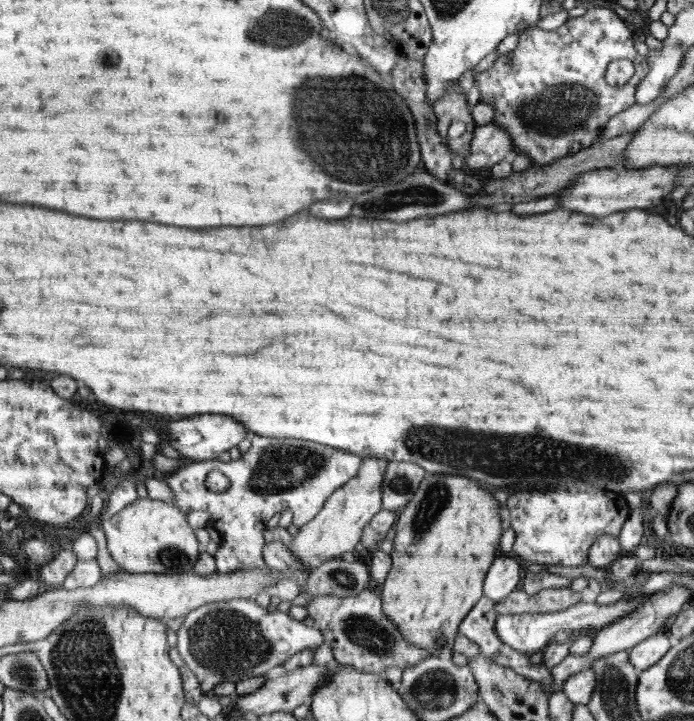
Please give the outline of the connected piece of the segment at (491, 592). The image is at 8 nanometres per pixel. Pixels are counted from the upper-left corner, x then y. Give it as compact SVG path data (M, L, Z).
M502 552L502 558L493 562L486 575L484 596L495 603L504 600L520 586L520 570L520 560L514 554L511 556Z

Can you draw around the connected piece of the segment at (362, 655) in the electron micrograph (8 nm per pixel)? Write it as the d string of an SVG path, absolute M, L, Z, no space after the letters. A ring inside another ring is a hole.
M364 589L345 599L340 596L316 596L305 606L315 627L322 631L324 640L330 642L335 662L356 667L360 671L383 674L386 666L405 669L430 656L430 650L410 646L400 630L382 612L382 598L378 590Z

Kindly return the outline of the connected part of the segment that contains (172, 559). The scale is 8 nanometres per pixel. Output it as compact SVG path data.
M138 497L120 512L102 518L109 553L122 571L132 574L184 574L197 564L200 544L194 528L186 522L186 512L176 505L149 497Z

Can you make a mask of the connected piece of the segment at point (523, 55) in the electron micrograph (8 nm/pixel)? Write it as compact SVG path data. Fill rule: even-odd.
M590 8L586 14L580 17L569 17L563 25L560 25L554 30L544 30L543 28L534 25L533 27L526 27L522 34L519 35L519 41L516 48L510 54L502 54L498 56L498 59L494 61L492 67L474 75L476 80L476 86L478 86L478 92L480 92L479 102L488 102L494 106L494 119L492 124L496 126L502 126L502 130L508 130L510 135L514 138L515 151L526 154L531 160L531 164L538 164L542 167L544 165L552 164L557 161L558 158L564 158L566 154L574 154L578 150L589 149L594 143L602 140L598 140L598 136L602 134L606 122L610 118L614 118L614 115L624 112L627 108L630 108L636 102L634 92L636 92L636 86L640 84L640 81L646 76L646 58L638 54L638 50L634 48L634 42L636 41L635 33L630 31L630 28L626 26L624 21L616 15L613 8L610 10L607 8ZM626 59L630 60L636 68L634 75L624 83L624 85L610 85L606 81L606 68L612 60Z

